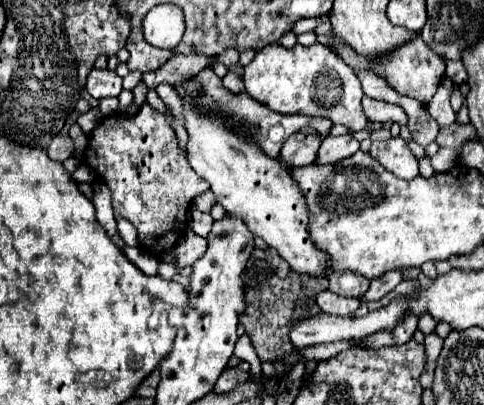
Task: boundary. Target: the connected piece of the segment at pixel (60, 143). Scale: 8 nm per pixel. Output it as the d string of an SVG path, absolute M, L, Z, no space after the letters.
M55 136L49 144L49 158L57 162L65 162L67 158L73 156L73 150L75 150L75 142L71 140L71 136Z

